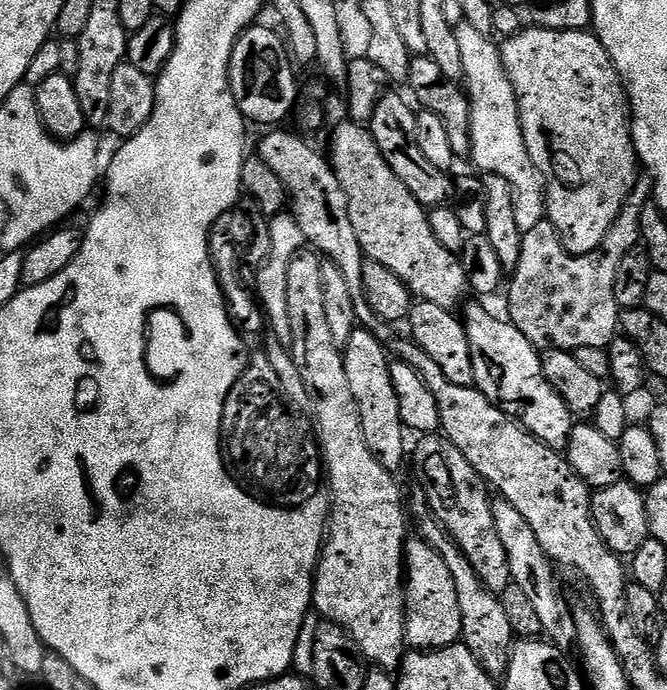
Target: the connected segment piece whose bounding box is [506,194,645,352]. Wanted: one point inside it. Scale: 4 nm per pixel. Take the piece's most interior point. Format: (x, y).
(559, 301)

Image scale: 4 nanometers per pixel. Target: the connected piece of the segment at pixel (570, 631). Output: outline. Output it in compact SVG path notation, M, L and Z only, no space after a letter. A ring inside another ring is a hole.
M499 498L493 499L492 513L494 514L494 530L498 530L498 538L502 542L502 547L506 549L506 559L510 562L512 583L522 586L522 591L530 597L534 611L542 621L543 635L557 648L575 649L578 644L576 617L573 609L568 609L568 604L564 601L563 594L560 593L560 584L556 581L557 569L554 567L554 561L546 554L546 550L542 550L538 542L538 534L534 534L530 522L526 522L524 515L515 506L510 506L510 502Z

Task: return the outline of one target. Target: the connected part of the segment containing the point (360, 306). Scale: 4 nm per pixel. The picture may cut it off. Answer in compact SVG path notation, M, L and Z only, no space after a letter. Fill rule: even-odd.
M268 130L264 137L260 140L260 149L258 155L262 162L266 162L266 166L270 166L270 170L274 170L274 174L278 174L278 178L282 178L282 186L286 193L287 203L290 205L290 213L296 220L299 229L302 230L305 241L324 260L334 262L334 266L338 266L338 270L342 270L342 278L346 278L346 286L350 286L350 298L354 298L354 314L357 321L363 327L372 330L377 327L378 321L374 310L368 304L368 299L364 293L364 283L362 282L362 270L364 269L365 254L362 246L358 242L358 234L354 234L354 222L350 222L350 214L348 213L348 196L342 190L342 186L338 182L336 172L333 170L331 163L327 159L324 160L303 140L303 135L295 136L292 132L276 132L280 130Z

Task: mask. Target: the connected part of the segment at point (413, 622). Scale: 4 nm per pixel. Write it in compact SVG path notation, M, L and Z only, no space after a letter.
M409 539L404 545L404 570L404 635L407 643L416 650L449 648L451 644L457 643L462 630L458 590L454 590L454 578L450 578L450 570L446 568L446 562L438 550L422 539Z

